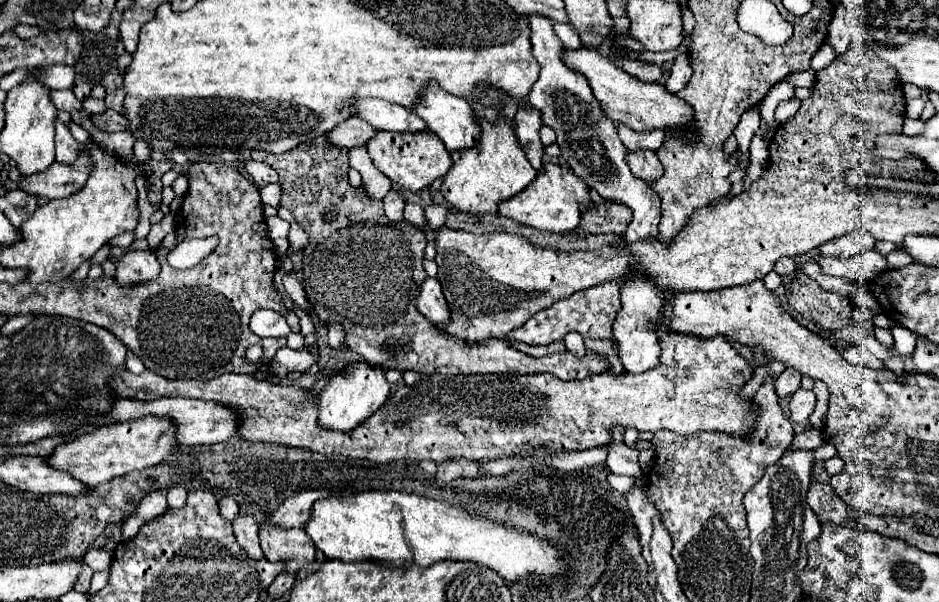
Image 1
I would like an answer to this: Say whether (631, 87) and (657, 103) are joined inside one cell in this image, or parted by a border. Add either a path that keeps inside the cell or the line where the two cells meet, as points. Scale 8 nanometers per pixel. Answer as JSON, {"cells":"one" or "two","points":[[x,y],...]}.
{"cells":"one","points":[[660,99]]}

